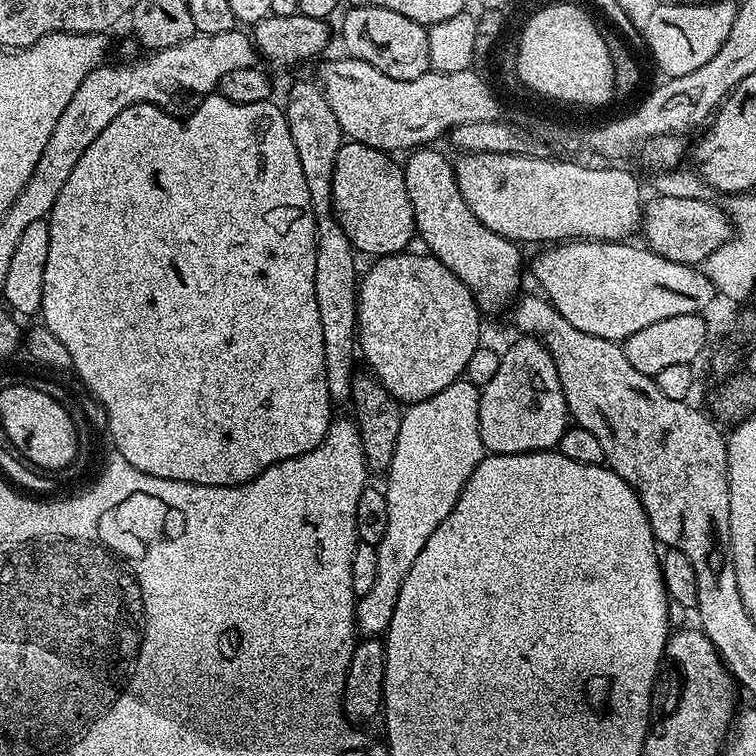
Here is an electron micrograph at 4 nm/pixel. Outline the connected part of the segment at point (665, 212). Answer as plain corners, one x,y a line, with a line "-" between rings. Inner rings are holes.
659,194
653,197
642,208
643,243
662,258
679,264
700,266
706,257
714,254
714,250
731,240
734,229
727,211
721,205
719,208
716,204
710,204
706,198
694,200

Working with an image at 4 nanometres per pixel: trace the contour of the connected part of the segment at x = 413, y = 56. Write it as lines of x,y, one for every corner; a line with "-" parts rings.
366,6
349,7
340,24
340,36
344,39
343,50
349,57
369,63
390,78
410,80
430,70
430,42
428,28
389,8

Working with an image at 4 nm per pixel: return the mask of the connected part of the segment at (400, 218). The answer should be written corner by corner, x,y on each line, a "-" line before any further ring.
345,142
341,144
338,150
338,158
334,162
334,178
332,179
332,211
335,215
336,221
342,226
342,230
346,234
346,238
351,242
353,249
357,253
372,256
371,258
379,258
381,256
393,256
396,252
403,252
409,247
408,244
417,235
416,230
416,212
410,206
410,194
406,194
406,182
404,181
404,173
401,165
395,164
393,157
385,151
380,151
374,148
368,148
364,144
358,144
355,142

